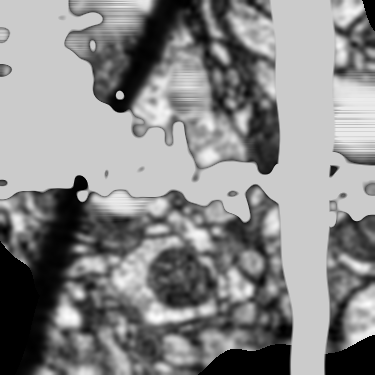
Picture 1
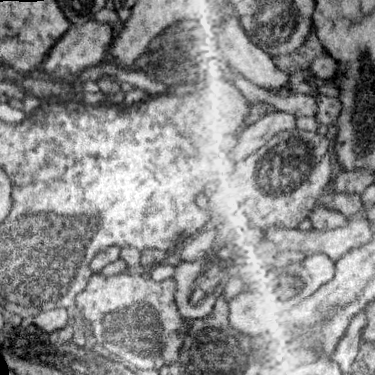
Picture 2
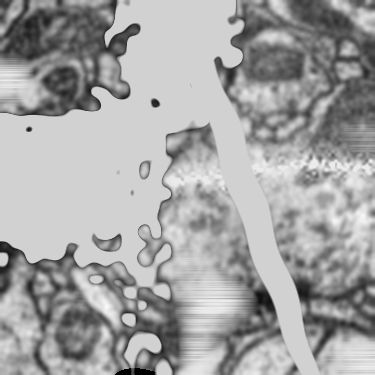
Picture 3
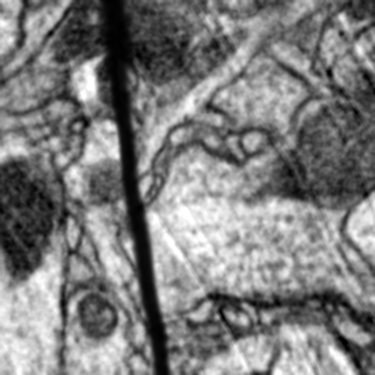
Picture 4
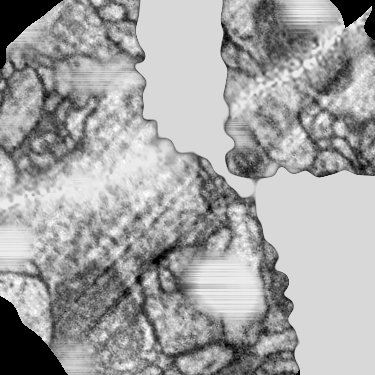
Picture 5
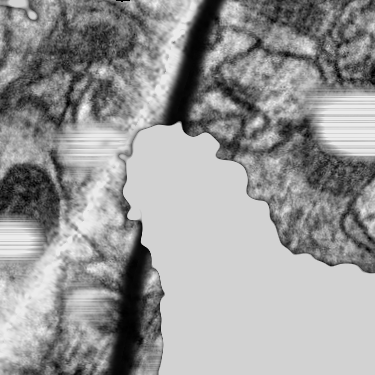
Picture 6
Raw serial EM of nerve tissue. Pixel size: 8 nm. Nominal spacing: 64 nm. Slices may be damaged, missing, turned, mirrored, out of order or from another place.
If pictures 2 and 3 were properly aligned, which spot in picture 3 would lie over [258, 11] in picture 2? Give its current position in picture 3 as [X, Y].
[93, 349]

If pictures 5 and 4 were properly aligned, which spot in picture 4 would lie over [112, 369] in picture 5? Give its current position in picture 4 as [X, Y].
[368, 111]

